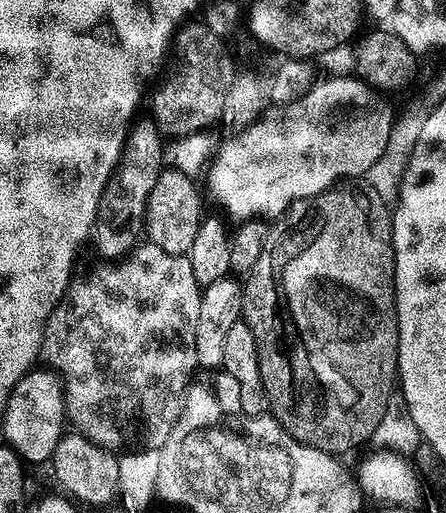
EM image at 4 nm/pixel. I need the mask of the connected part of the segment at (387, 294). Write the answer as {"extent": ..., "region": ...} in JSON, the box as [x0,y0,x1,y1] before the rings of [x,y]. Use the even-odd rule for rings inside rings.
{"extent":[242,185,400,457],"region":[[[336,185],[331,189],[323,191],[322,193],[318,193],[317,195],[311,195],[310,197],[306,197],[305,199],[295,199],[288,210],[284,212],[283,215],[279,216],[275,220],[274,226],[269,230],[268,233],[268,243],[262,249],[262,253],[260,254],[260,260],[252,267],[250,274],[247,276],[246,282],[242,287],[242,296],[244,295],[244,299],[248,302],[248,312],[245,315],[242,315],[243,322],[248,323],[253,329],[260,329],[256,331],[256,344],[260,346],[258,349],[258,369],[262,373],[262,385],[266,389],[266,393],[268,394],[268,405],[270,408],[270,414],[272,418],[276,419],[286,430],[288,430],[291,435],[293,435],[296,440],[300,443],[305,443],[306,445],[310,445],[314,449],[318,449],[322,453],[326,453],[327,455],[334,455],[337,457],[344,457],[344,454],[347,451],[352,451],[355,447],[360,447],[369,442],[371,440],[372,435],[375,433],[375,429],[378,427],[380,420],[383,417],[383,414],[386,413],[387,402],[390,401],[392,395],[394,394],[394,388],[398,383],[398,345],[400,344],[400,338],[398,337],[398,317],[396,316],[396,258],[394,257],[394,245],[392,244],[392,211],[390,210],[389,204],[385,202],[382,197],[378,195],[378,193],[372,191],[371,189],[365,189],[363,186],[360,187],[352,187],[356,185]],[[283,299],[288,302],[288,311],[292,314],[292,323],[296,326],[296,331],[300,334],[300,339],[304,342],[304,355],[308,358],[308,367],[310,370],[316,374],[316,379],[318,382],[324,386],[324,391],[328,395],[283,395],[284,391],[284,342],[287,341],[288,335],[284,332],[284,303]]]}

